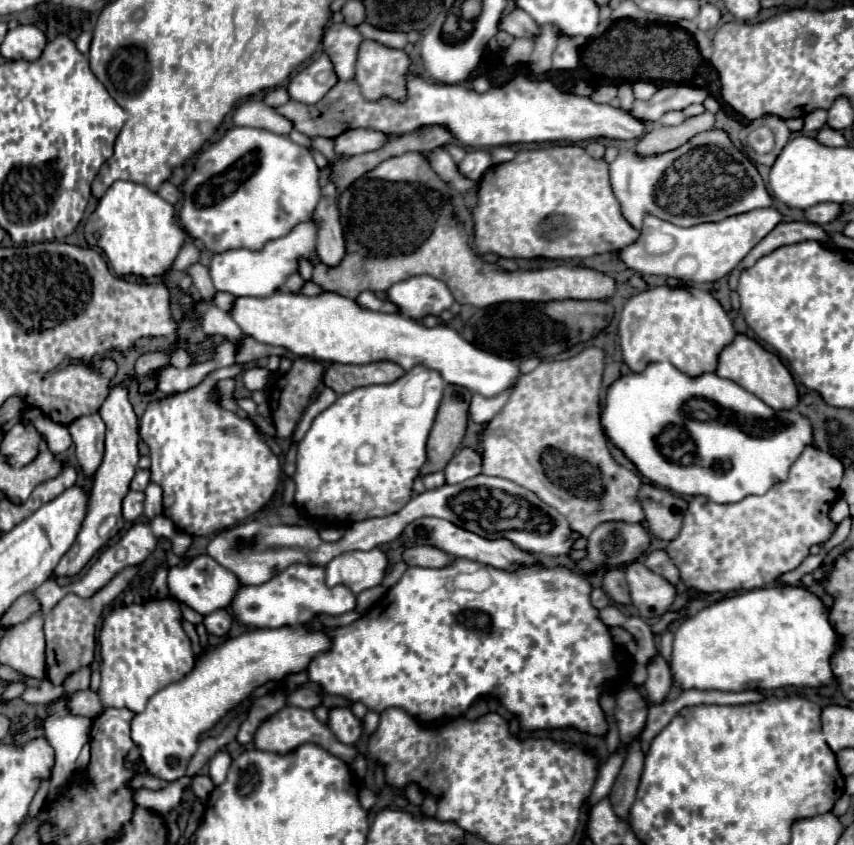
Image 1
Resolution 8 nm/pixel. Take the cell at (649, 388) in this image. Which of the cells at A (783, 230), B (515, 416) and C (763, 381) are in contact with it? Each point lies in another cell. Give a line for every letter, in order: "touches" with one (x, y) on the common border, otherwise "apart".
A: apart
B: touches (601, 426)
C: touches (753, 393)

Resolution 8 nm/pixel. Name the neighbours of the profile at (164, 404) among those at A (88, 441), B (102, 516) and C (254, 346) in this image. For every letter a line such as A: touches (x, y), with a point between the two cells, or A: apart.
A: apart
B: touches (138, 429)
C: touches (242, 363)

